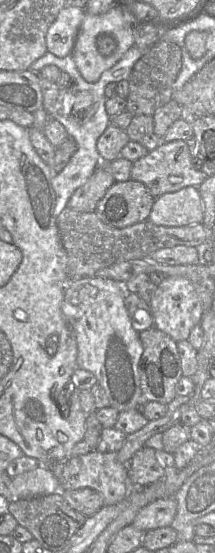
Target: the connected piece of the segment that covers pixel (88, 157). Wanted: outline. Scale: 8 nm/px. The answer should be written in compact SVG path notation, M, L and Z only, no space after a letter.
M136 46L131 47L113 67L103 72L100 79L95 83L89 83L82 77L76 67L72 54L59 58L47 51L31 65L30 69L34 72L39 72L47 65L55 65L68 73L72 78L71 86L59 90L59 95L54 104L46 108L51 118L59 121L65 127L69 136L77 143L77 150L67 165L52 177L52 187L56 193L56 205L54 208L56 218L67 207L68 201L74 191L85 184L94 171L102 164L100 154L97 150L97 141L111 123L111 117L106 112L105 107L107 99L105 96L105 87L111 82L128 80L134 65L145 52Z

